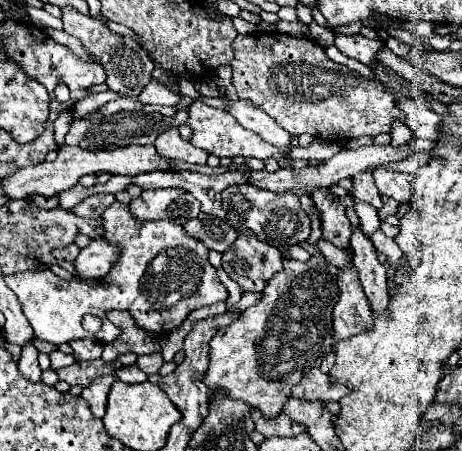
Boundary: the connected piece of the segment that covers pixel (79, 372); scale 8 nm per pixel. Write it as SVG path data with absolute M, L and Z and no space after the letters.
M102 359L96 361L76 361L74 365L66 367L66 369L58 369L58 377L60 381L66 381L68 385L78 385L78 387L86 387L86 383L90 383L90 379L102 375L104 369L118 369L118 359L112 363L106 363Z

